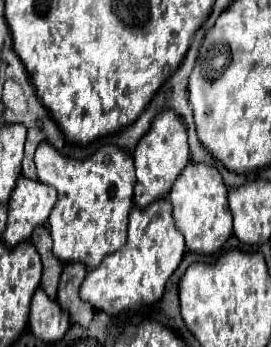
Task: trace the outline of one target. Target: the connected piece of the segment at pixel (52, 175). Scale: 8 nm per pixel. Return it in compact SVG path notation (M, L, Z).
M40 142L36 150L38 180L56 188L58 202L48 218L54 240L54 254L62 262L82 262L94 270L108 254L126 244L128 212L134 194L132 156L118 146L102 146L84 160L60 154L50 142Z

